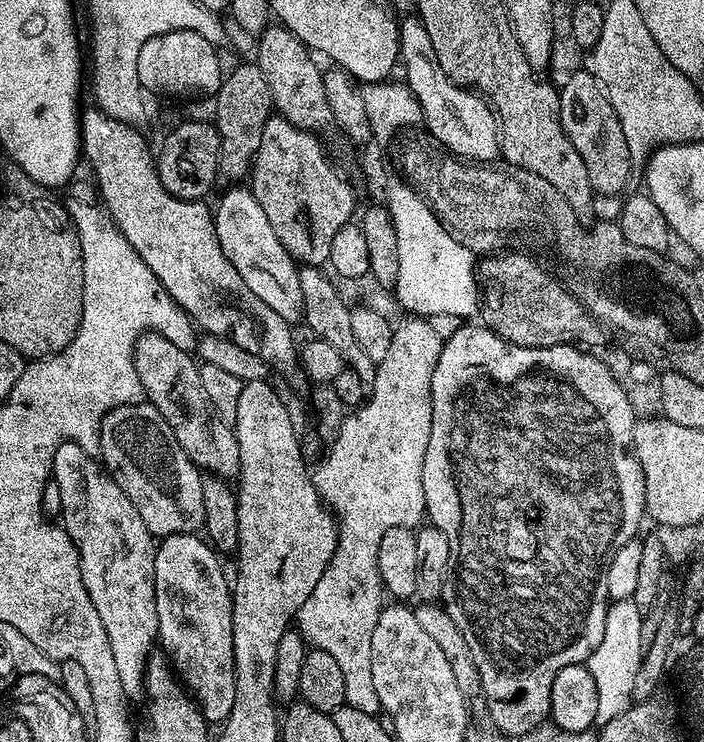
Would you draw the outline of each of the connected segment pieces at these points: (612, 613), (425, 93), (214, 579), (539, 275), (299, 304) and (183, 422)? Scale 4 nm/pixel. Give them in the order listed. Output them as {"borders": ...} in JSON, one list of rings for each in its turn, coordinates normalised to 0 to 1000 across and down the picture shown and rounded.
{"borders":[[[[872,809],[865,813],[855,865],[849,865],[832,891],[838,908],[844,911],[844,925],[849,927],[848,977],[855,978],[866,973],[866,968],[878,968],[878,962],[896,954],[901,947],[901,918],[915,885],[911,875],[912,838],[909,818],[899,809]]],[[[584,19],[567,28],[568,78],[577,109],[588,132],[594,132],[602,155],[599,167],[605,177],[643,210],[666,218],[699,218],[712,209],[710,168],[703,150],[683,125],[656,113],[648,113],[628,94],[605,46],[605,35],[595,20]]],[[[283,721],[234,722],[226,729],[219,757],[219,784],[222,786],[222,821],[224,822],[224,868],[234,884],[239,885],[249,910],[259,918],[263,929],[270,934],[278,951],[295,972],[297,977],[313,978],[324,969],[327,957],[332,957],[332,849],[330,848],[330,799],[327,796],[325,778],[318,778],[313,767],[314,751],[308,748],[294,726]]],[[[710,337],[693,342],[676,357],[676,380],[682,389],[682,419],[679,422],[686,441],[693,442],[703,453],[712,453],[723,464],[734,464],[743,469],[780,469],[794,464],[814,466],[847,464],[861,443],[852,433],[844,430],[824,408],[822,398],[807,395],[807,388],[790,372],[783,372],[764,352],[760,344],[744,337]]],[[[324,251],[313,271],[304,275],[304,295],[310,332],[315,332],[315,342],[327,348],[327,358],[338,364],[344,380],[349,380],[351,388],[371,407],[378,407],[395,429],[412,439],[426,437],[432,430],[426,361],[406,332],[395,326],[395,315],[389,315],[389,305],[384,305],[384,294],[378,294],[372,278],[366,278],[366,267],[361,267],[357,252]]],[[[219,446],[203,447],[193,457],[188,485],[193,491],[209,543],[217,544],[224,558],[236,563],[241,580],[247,580],[247,590],[253,590],[253,601],[259,601],[280,631],[291,637],[311,642],[322,650],[334,648],[341,640],[338,590],[331,573],[322,565],[314,565],[300,544],[287,520],[284,491],[266,473]]]]}

